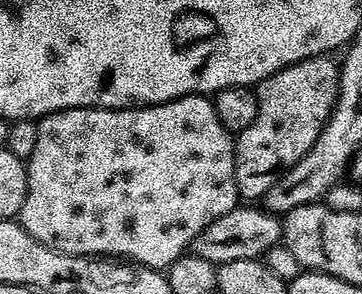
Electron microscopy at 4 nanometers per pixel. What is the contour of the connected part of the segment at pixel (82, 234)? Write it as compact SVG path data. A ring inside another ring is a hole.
M185 96L181 100L172 100L170 104L134 106L120 110L72 108L66 112L56 112L44 117L36 128L37 141L33 144L33 153L27 156L29 193L25 199L19 223L27 230L27 234L31 234L31 238L35 238L43 246L47 246L55 252L62 252L68 256L120 258L122 261L132 262L146 270L167 270L198 243L205 228L212 224L222 223L226 218L232 217L233 211L239 207L235 136L234 133L225 129L223 122L219 122L217 105L210 97Z

